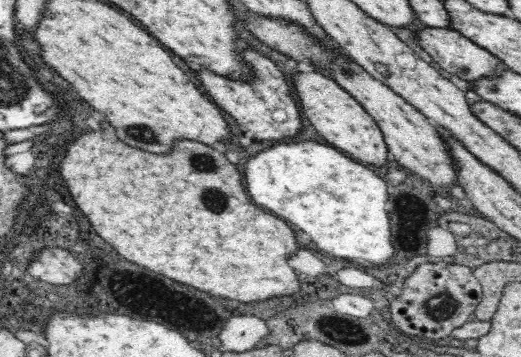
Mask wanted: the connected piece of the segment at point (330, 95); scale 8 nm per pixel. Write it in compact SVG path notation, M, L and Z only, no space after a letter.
M300 72L292 76L292 88L300 102L302 114L308 118L320 136L330 145L363 164L382 166L389 151L377 122L362 108L362 105L336 81L322 72Z

